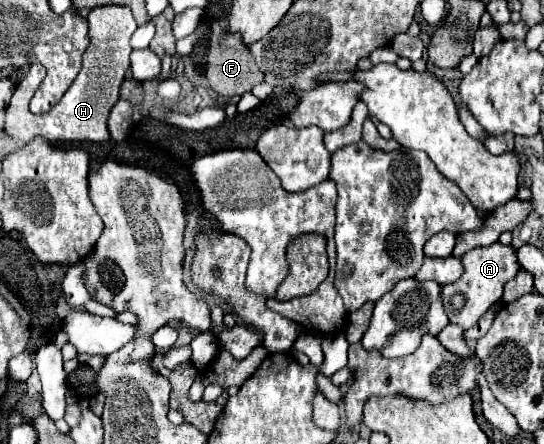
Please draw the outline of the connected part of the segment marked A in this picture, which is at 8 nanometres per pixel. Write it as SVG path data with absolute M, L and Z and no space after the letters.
M492 243L488 247L478 247L462 255L464 263L464 275L442 287L442 301L444 309L448 313L450 323L460 325L464 331L470 329L494 303L502 299L504 285L522 269L518 259L516 259L516 249L512 245L502 245L502 243Z

